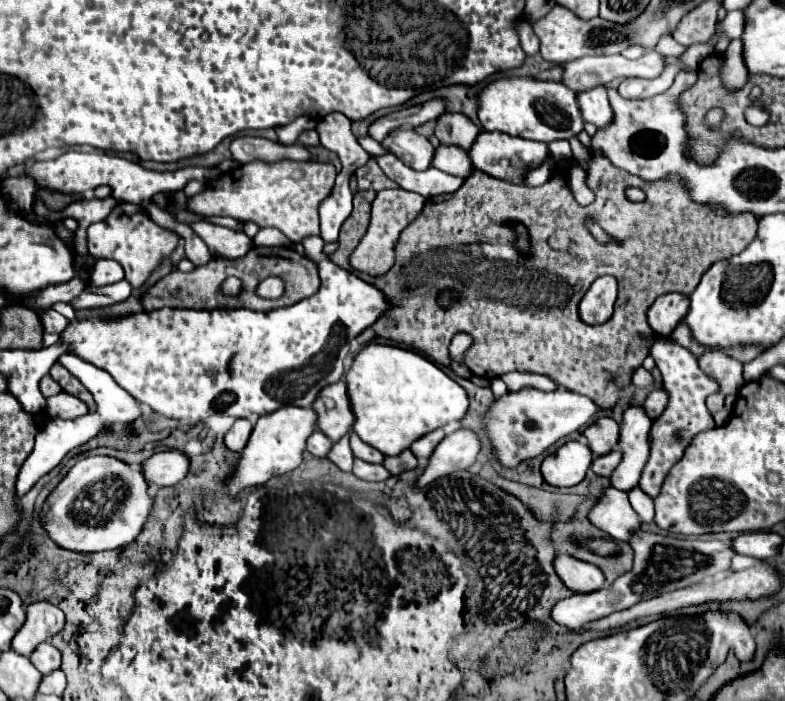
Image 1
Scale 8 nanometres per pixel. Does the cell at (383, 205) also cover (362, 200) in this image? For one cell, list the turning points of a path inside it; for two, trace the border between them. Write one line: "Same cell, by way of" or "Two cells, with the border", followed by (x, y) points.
Two cells, with the border (356, 270), (350, 264), (349, 259), (354, 248), (360, 243), (360, 240), (368, 230), (371, 218), (371, 204), (376, 199), (377, 193)

